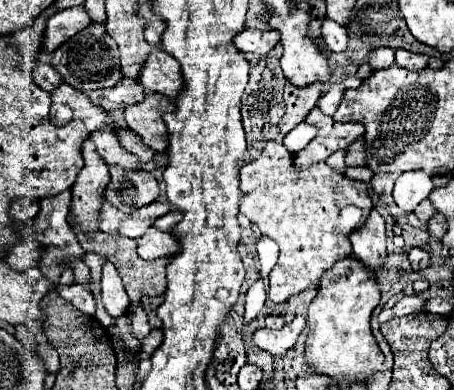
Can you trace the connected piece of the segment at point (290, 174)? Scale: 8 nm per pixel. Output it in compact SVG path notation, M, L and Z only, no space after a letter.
M272 140L254 162L240 168L240 190L244 190L240 212L280 246L280 258L270 272L268 288L268 298L276 304L284 304L290 296L318 284L326 270L340 258L350 256L348 234L362 226L372 212L364 182L336 174L324 162L298 172L292 158L282 142Z

